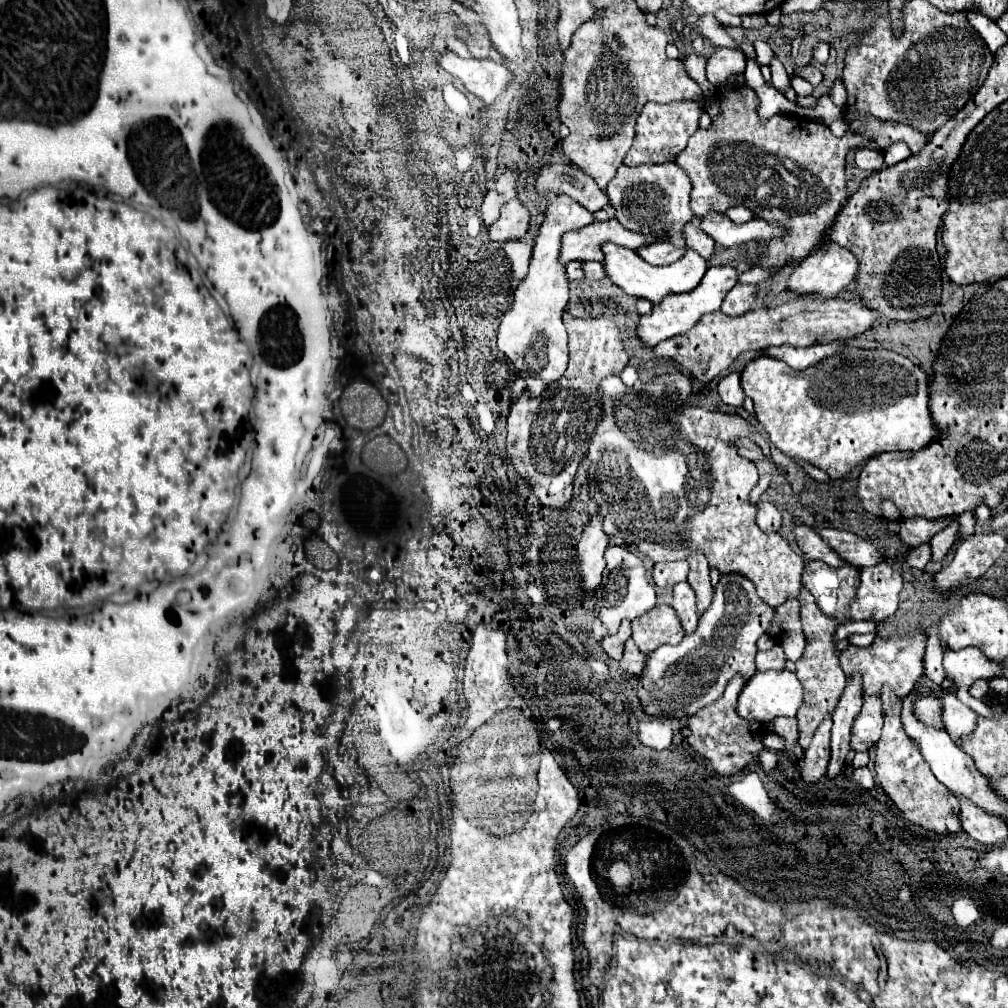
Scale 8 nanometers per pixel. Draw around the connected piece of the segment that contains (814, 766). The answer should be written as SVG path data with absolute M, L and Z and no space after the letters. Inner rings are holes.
M830 714L822 720L822 724L816 728L812 744L808 750L804 750L802 756L802 766L800 774L804 782L818 782L820 772L826 772L828 760L830 760L830 728L832 728L832 718Z

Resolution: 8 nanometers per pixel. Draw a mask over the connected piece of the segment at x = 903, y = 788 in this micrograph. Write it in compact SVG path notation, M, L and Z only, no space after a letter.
M882 688L882 704L884 704L884 730L876 744L876 778L878 784L884 788L884 792L894 800L894 804L902 810L904 818L915 825L928 828L932 832L944 834L946 832L946 816L952 812L958 812L958 800L944 788L936 776L932 776L932 770L928 768L926 760L918 752L918 746L906 736L902 722L900 722L900 710L902 700L894 696L890 688Z

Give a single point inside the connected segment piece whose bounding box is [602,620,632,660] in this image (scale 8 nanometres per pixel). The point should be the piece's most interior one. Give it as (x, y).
(613, 645)

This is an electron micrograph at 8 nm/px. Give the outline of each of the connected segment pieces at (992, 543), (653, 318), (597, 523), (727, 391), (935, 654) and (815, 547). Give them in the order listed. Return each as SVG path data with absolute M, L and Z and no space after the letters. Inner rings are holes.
M972 534L964 538L956 548L952 564L936 574L936 590L954 588L966 584L968 578L982 576L1000 558L1004 548L1006 538L1000 534Z
M720 264L720 266L710 266L708 272L704 274L702 282L688 294L672 294L672 296L666 296L660 304L656 304L652 308L652 314L650 316L642 316L640 322L638 322L638 328L636 328L636 336L646 344L646 346L656 346L658 342L666 340L666 338L672 338L676 334L682 334L686 330L690 330L698 320L700 316L708 314L708 312L716 312L720 310L720 304L724 300L724 296L732 290L732 286L738 282L738 270L730 264Z
M596 514L590 518L590 522L584 528L584 534L576 546L578 550L578 560L580 560L580 576L584 580L586 590L594 590L604 572L604 552L610 544L608 534L602 528L602 516Z
M732 372L720 380L717 384L717 391L722 400L730 406L742 406L744 391L740 385L740 372Z
M932 626L925 647L924 673L936 684L943 682L946 676L942 665L943 654L944 652L942 646L940 646L940 640L938 640L938 636L936 636L936 626Z
M798 526L794 530L794 540L798 542L806 560L824 560L830 566L846 564L842 556L834 548L830 548L810 526Z

